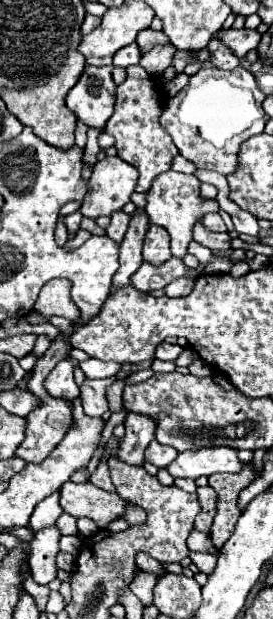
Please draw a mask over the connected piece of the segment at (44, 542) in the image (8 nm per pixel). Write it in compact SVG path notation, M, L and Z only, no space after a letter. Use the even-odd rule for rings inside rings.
M47 527L35 533L35 539L31 543L31 557L27 559L33 579L39 585L47 585L57 575L55 555L59 553L59 537L61 533L57 527Z

